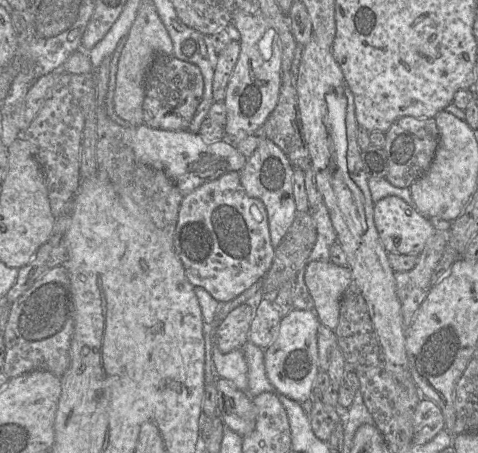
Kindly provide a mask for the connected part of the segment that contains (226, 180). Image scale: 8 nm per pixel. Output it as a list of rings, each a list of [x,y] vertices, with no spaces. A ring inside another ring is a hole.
[[[237,171],[227,172],[184,196],[173,247],[188,281],[194,287],[205,289],[219,303],[233,300],[262,279],[271,267],[275,252],[266,208],[262,201],[246,194]],[[253,205],[262,214],[260,222],[250,212]]]

